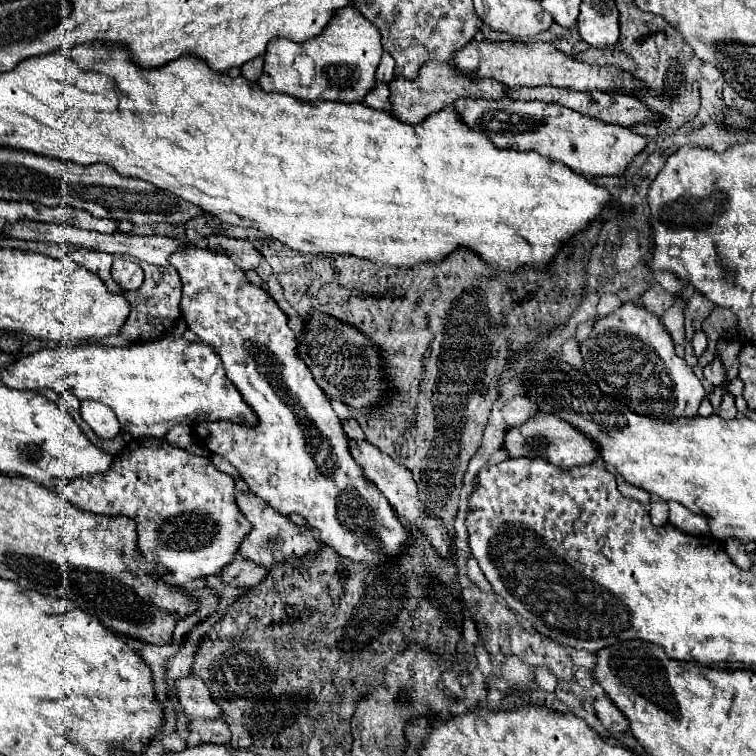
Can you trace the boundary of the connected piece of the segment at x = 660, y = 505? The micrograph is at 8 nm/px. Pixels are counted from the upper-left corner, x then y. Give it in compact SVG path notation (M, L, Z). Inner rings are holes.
M658 500L658 502L652 502L650 506L650 516L652 516L652 522L656 526L662 526L668 522L668 504L664 500Z

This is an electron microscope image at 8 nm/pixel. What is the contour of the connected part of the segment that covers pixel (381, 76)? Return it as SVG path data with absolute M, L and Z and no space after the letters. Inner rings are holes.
M388 52L382 54L382 62L376 70L376 84L388 84L394 78L394 60Z

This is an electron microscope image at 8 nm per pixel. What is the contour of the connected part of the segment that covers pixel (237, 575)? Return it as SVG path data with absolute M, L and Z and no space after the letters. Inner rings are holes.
M252 562L252 568L250 564L238 564L236 566L236 572L228 572L224 570L222 572L222 582L224 584L230 584L230 586L236 586L236 588L252 588L256 586L258 582L262 582L262 578L268 574L266 566L260 566L260 564L254 564ZM244 566L244 568L240 568Z

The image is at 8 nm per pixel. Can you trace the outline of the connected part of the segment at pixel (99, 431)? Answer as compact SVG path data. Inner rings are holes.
M82 402L80 416L102 440L112 440L116 434L120 434L120 422L116 414L100 402Z

